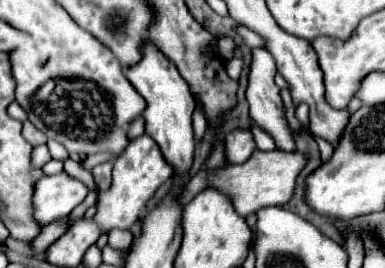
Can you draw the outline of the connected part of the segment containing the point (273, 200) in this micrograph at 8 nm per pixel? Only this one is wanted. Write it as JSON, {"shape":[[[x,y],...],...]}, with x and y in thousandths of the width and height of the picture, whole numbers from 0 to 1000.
{"shape":[[[662,556],[662,571],[647,586],[647,601],[626,608],[626,616],[595,616],[590,631],[574,638],[553,638],[553,653],[543,653],[543,690],[590,720],[616,780],[616,795],[626,810],[642,810],[652,795],[668,795],[668,780],[678,772],[735,772],[745,765],[761,728],[766,728],[766,690],[771,690],[771,660],[787,638],[787,623],[797,616],[803,578],[792,571],[740,571],[725,556],[709,563],[673,563]]]}

